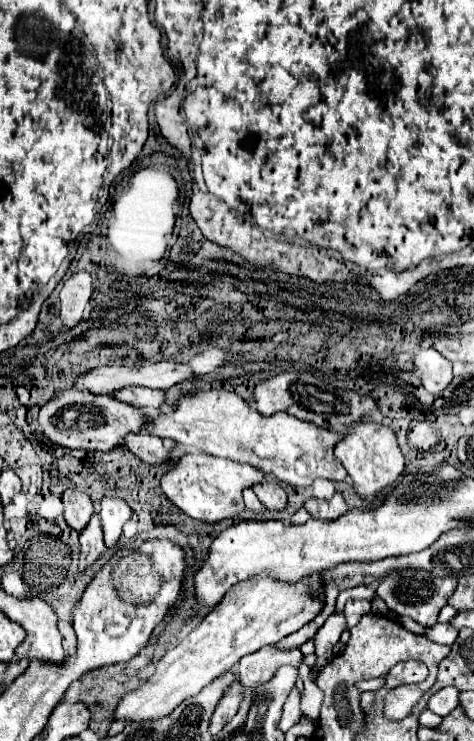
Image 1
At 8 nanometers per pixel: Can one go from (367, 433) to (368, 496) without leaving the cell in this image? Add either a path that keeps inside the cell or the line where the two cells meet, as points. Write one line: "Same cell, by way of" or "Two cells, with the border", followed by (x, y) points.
Same cell, by way of (369, 456)

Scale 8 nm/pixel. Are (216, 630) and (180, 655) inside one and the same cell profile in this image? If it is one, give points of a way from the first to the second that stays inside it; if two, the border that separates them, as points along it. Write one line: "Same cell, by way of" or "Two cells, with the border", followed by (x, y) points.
Same cell, by way of (199, 646)

